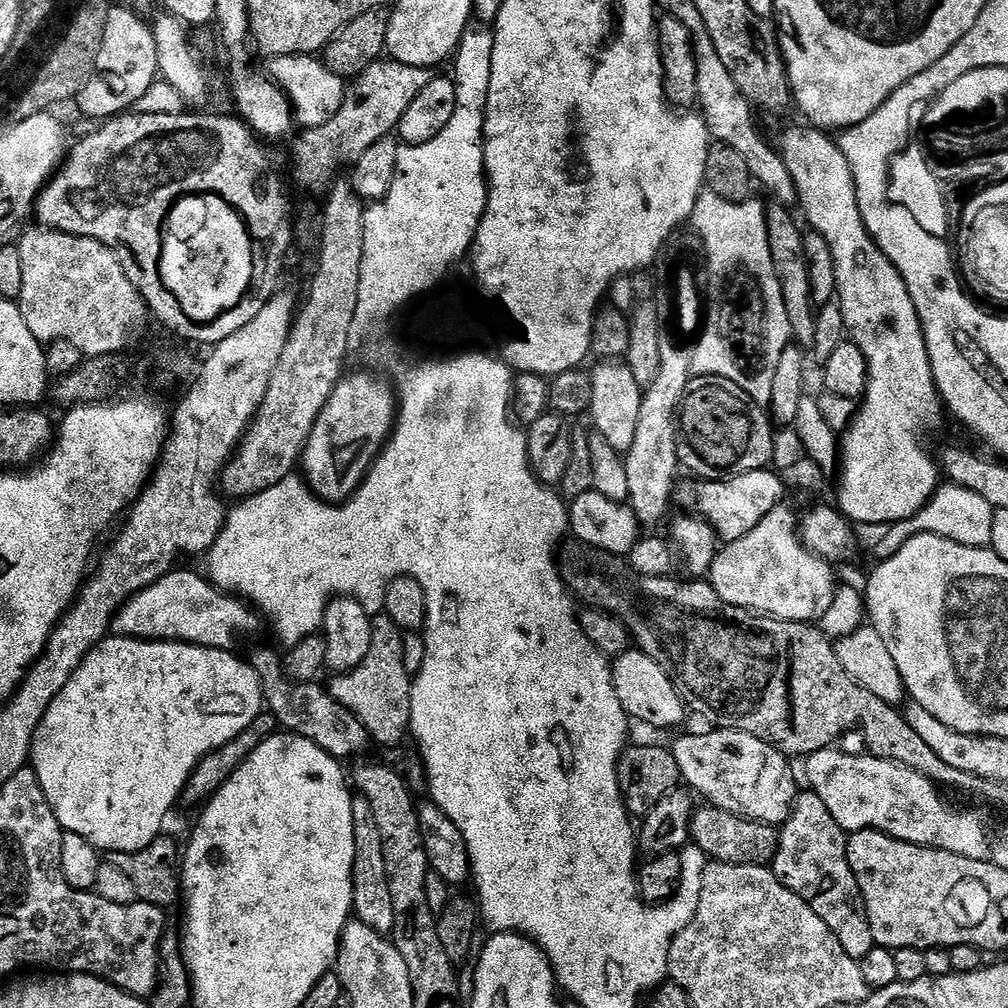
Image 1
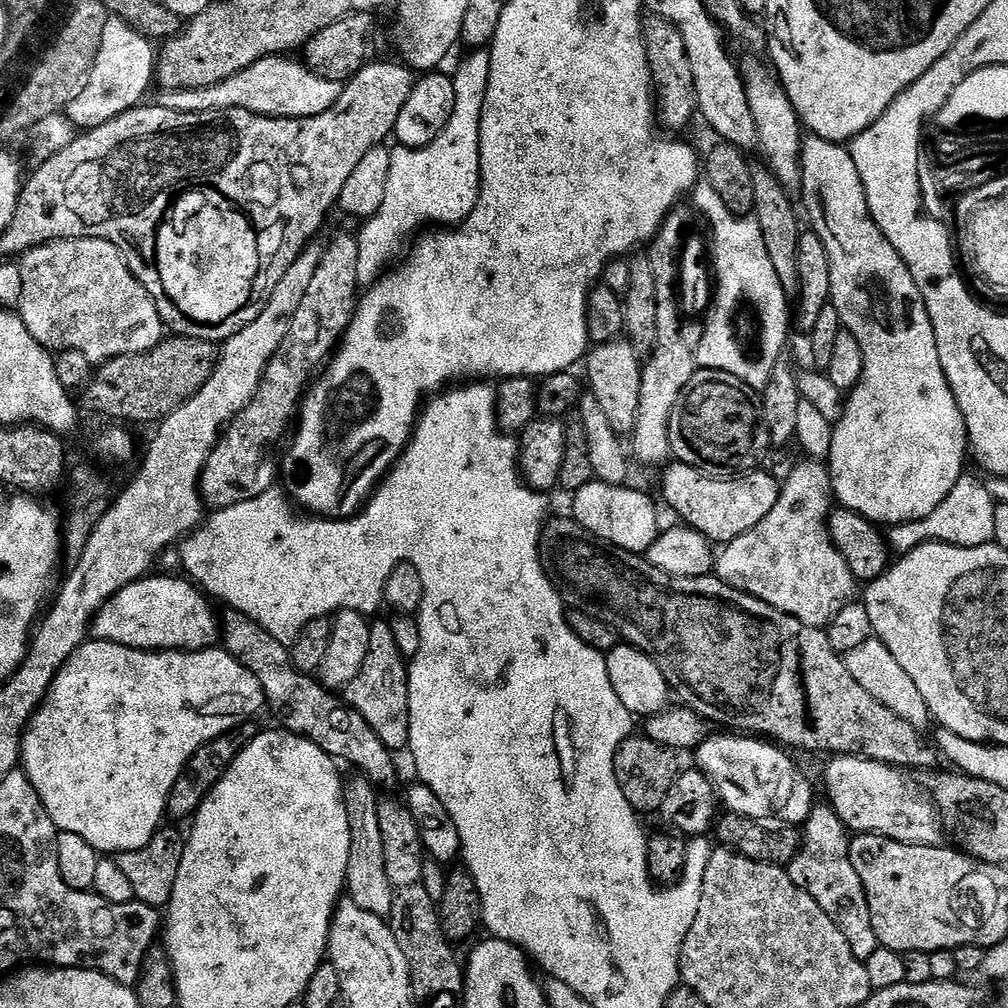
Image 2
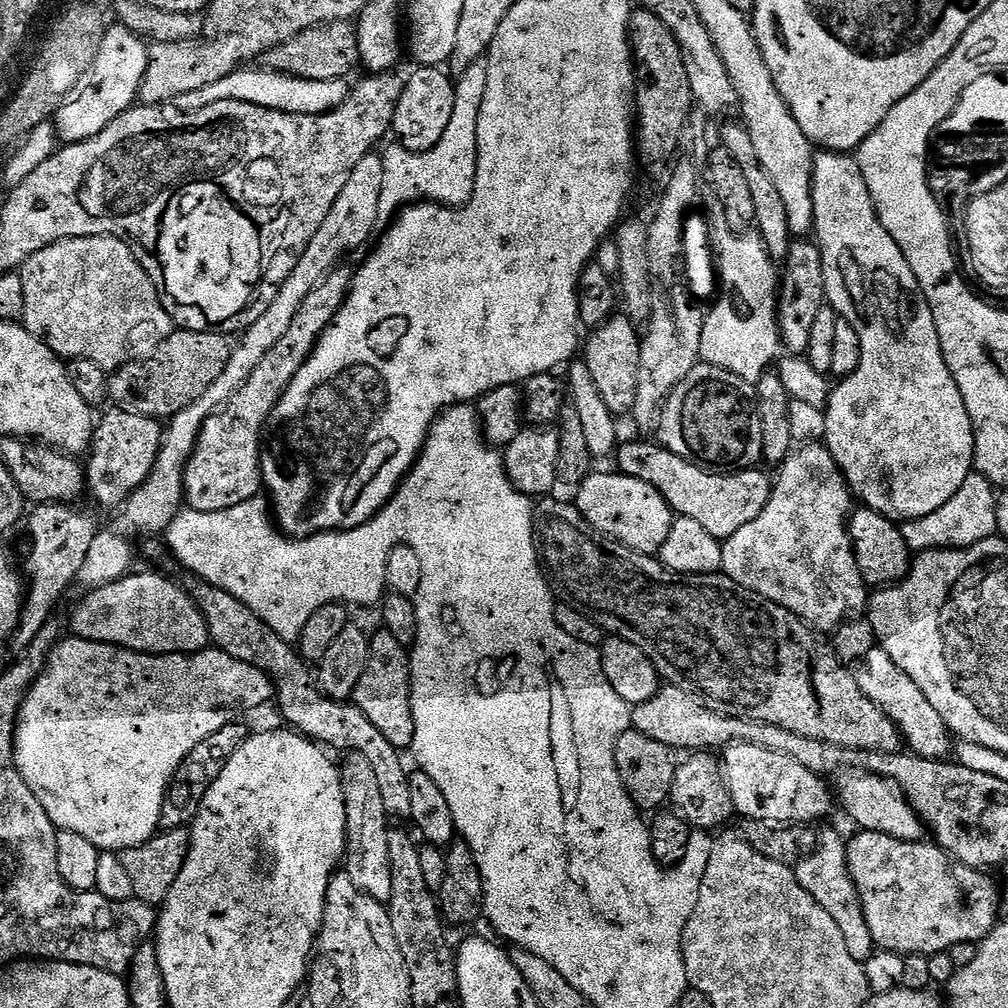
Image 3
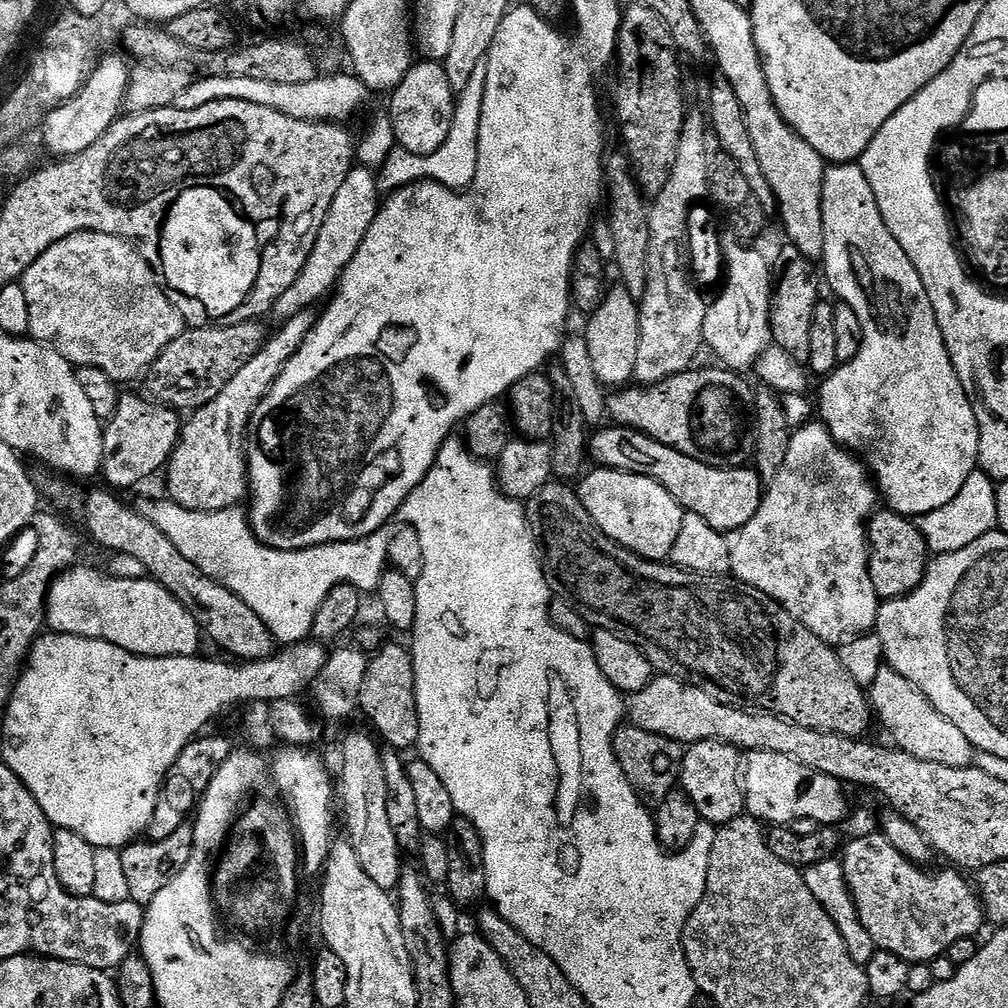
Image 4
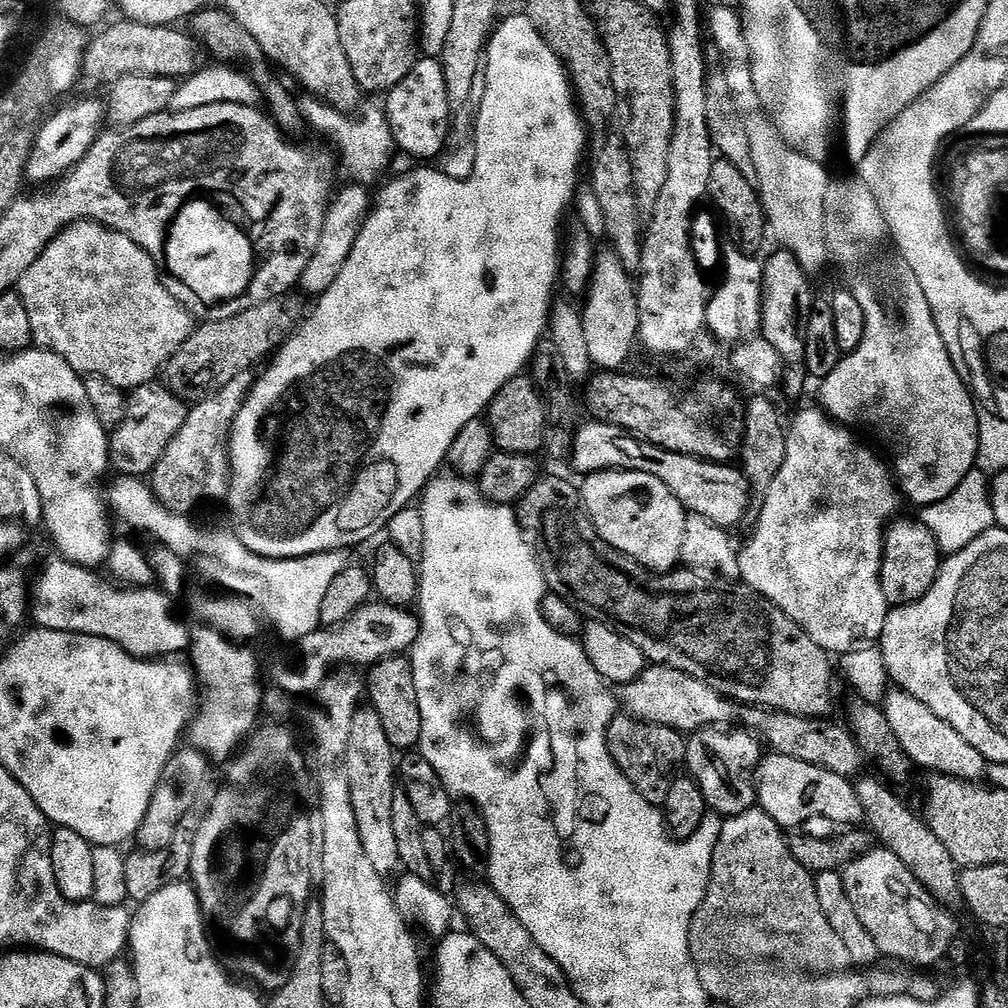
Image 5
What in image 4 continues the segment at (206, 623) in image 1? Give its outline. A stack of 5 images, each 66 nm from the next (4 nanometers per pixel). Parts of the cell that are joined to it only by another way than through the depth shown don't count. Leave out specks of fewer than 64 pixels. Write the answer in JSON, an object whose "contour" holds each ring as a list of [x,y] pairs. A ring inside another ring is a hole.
{"contour":[[[73,566],[67,572],[63,572],[48,592],[48,623],[47,627],[54,632],[65,632],[66,634],[74,634],[82,638],[94,638],[102,642],[110,642],[114,646],[122,646],[122,650],[126,650],[135,656],[195,656],[201,651],[200,636],[202,640],[202,629],[200,623],[192,617],[192,612],[186,610],[186,606],[182,606],[182,602],[178,602],[178,598],[174,598],[174,594],[170,594],[170,590],[166,590],[162,585],[151,578],[143,578],[144,580],[123,580],[120,576],[107,576],[104,572],[99,572],[96,568],[80,568],[81,566]]]}

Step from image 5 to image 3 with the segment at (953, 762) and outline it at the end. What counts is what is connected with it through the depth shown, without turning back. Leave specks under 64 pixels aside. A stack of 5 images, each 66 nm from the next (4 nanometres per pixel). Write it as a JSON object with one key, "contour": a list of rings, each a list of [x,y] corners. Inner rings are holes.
{"contour":[[[878,646],[866,654],[859,668],[860,672],[855,673],[855,678],[862,694],[866,694],[866,698],[870,698],[870,702],[874,702],[874,706],[878,706],[878,710],[882,710],[882,714],[886,714],[886,718],[896,724],[903,743],[911,751],[931,760],[943,760],[953,751],[954,737],[942,714],[934,710],[932,703],[926,699],[926,694],[918,690],[914,678],[910,678],[910,674],[906,674],[906,670],[902,670],[902,666],[898,666],[898,662],[894,662],[894,658],[890,658],[884,648]]]}

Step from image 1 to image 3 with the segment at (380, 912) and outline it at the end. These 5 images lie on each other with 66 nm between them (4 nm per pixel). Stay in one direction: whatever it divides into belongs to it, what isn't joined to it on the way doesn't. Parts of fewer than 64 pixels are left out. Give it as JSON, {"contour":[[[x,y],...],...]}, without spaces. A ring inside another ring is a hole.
{"contour":[[[351,753],[340,768],[342,794],[346,802],[346,874],[367,896],[378,901],[387,902],[392,897],[392,879],[390,878],[390,817],[382,802],[382,789],[374,774],[374,766],[362,758],[362,754]],[[389,824],[389,825],[388,825]],[[348,864],[348,868],[347,868]]]}

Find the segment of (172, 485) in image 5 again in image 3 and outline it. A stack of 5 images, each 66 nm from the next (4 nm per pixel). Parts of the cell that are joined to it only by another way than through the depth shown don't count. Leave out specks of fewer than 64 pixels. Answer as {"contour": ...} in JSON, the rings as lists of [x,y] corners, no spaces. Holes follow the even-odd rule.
{"contour":[[[338,266],[302,302],[302,310],[286,330],[286,335],[278,338],[274,350],[262,358],[258,370],[231,396],[220,409],[206,422],[200,431],[196,449],[188,459],[184,471],[184,498],[187,507],[199,512],[230,510],[250,498],[261,495],[262,477],[260,475],[260,449],[265,435],[268,419],[276,409],[277,402],[290,386],[298,370],[310,358],[316,348],[316,341],[332,325],[332,320],[344,304],[344,299],[352,290],[353,269]]]}

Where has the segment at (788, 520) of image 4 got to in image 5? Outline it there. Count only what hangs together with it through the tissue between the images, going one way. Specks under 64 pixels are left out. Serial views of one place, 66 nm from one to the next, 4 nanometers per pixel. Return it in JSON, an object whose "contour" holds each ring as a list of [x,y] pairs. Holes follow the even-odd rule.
{"contour":[[[815,406],[816,408],[808,408],[805,412],[800,412],[791,417],[790,427],[787,429],[786,435],[788,437],[788,441],[786,442],[786,458],[782,462],[782,470],[778,470],[778,478],[774,478],[774,482],[771,487],[766,490],[766,493],[763,495],[764,498],[764,509],[760,512],[760,521],[756,524],[756,529],[752,532],[752,537],[748,540],[748,545],[745,548],[741,547],[739,549],[740,553],[740,575],[739,579],[743,581],[743,583],[747,584],[749,588],[753,588],[756,593],[760,596],[764,596],[770,602],[774,602],[774,606],[778,606],[778,610],[782,610],[784,613],[790,617],[794,622],[798,622],[802,626],[802,630],[806,630],[806,634],[810,634],[810,638],[814,638],[814,642],[818,646],[822,646],[824,651],[829,654],[843,654],[848,652],[852,648],[859,648],[861,646],[867,645],[869,642],[879,641],[880,635],[882,634],[882,630],[884,629],[884,623],[886,622],[886,618],[888,617],[890,611],[890,605],[886,602],[886,594],[882,594],[882,582],[880,581],[880,570],[882,568],[882,554],[884,553],[884,534],[890,523],[890,521],[897,515],[896,512],[900,508],[900,500],[902,501],[902,493],[898,487],[898,481],[894,475],[893,469],[891,467],[888,468],[883,464],[882,461],[879,460],[878,457],[875,456],[874,453],[871,452],[870,449],[867,448],[866,445],[863,444],[862,441],[859,440],[858,437],[855,436],[853,429],[851,427],[845,426],[843,424],[837,424],[835,420],[832,419],[831,416],[828,415],[827,412],[824,411],[823,407]]]}

